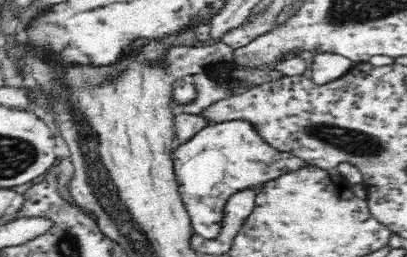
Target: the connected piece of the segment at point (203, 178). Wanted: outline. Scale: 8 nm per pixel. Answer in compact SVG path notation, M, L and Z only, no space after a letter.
M232 120L206 126L173 150L178 190L197 239L216 239L223 225L224 205L236 191L266 184L307 164L292 153L281 153L264 142L248 121Z

